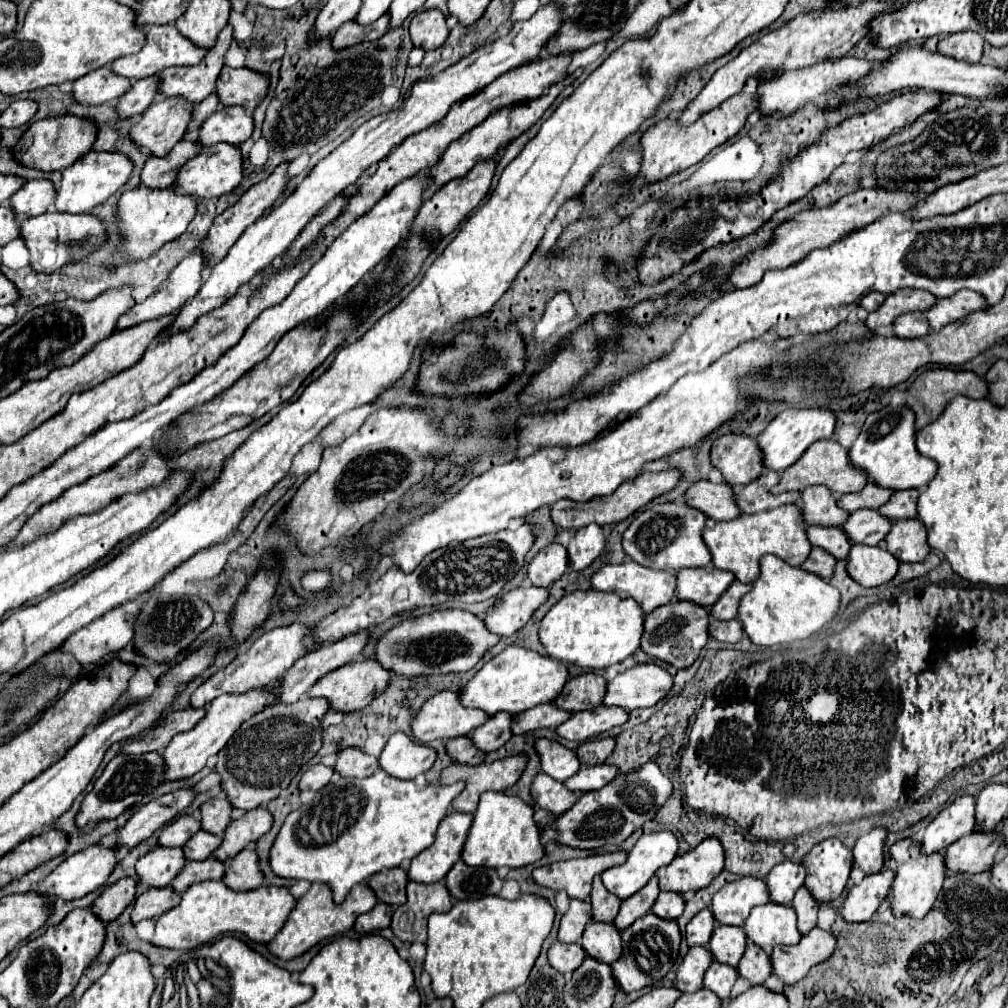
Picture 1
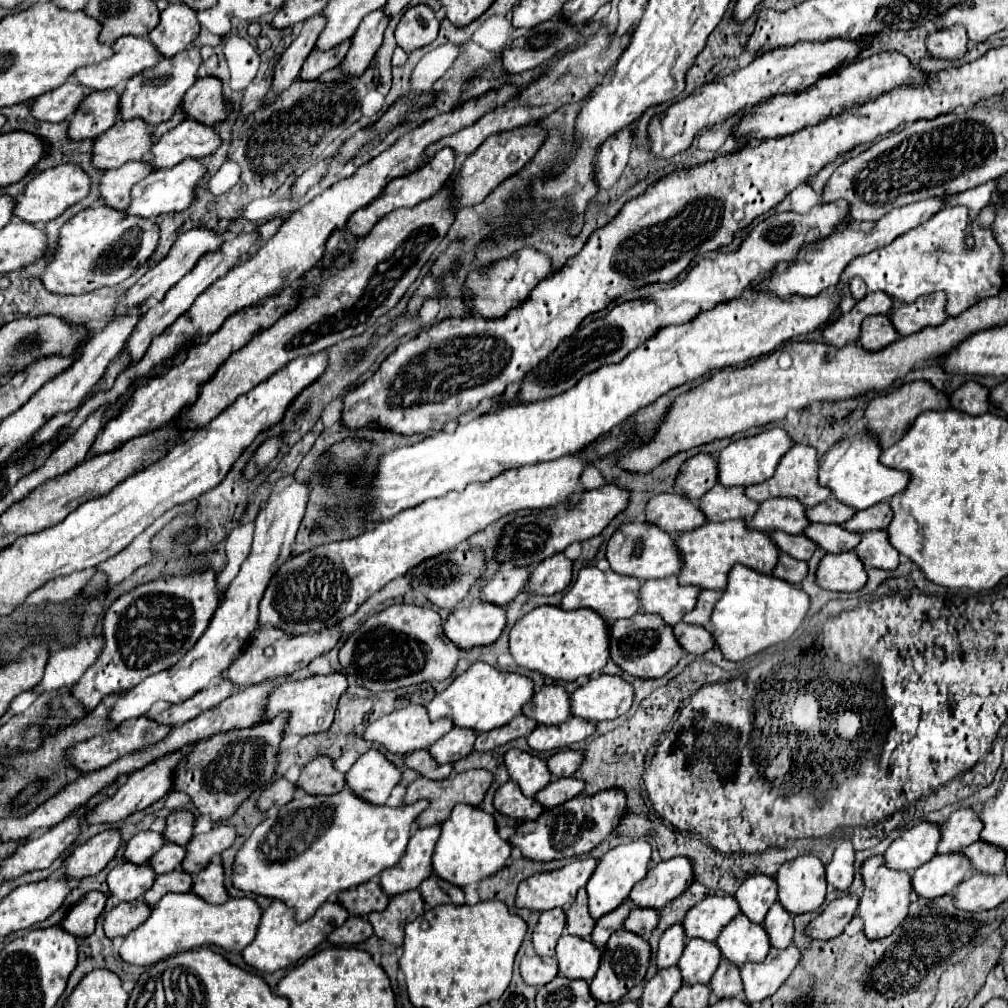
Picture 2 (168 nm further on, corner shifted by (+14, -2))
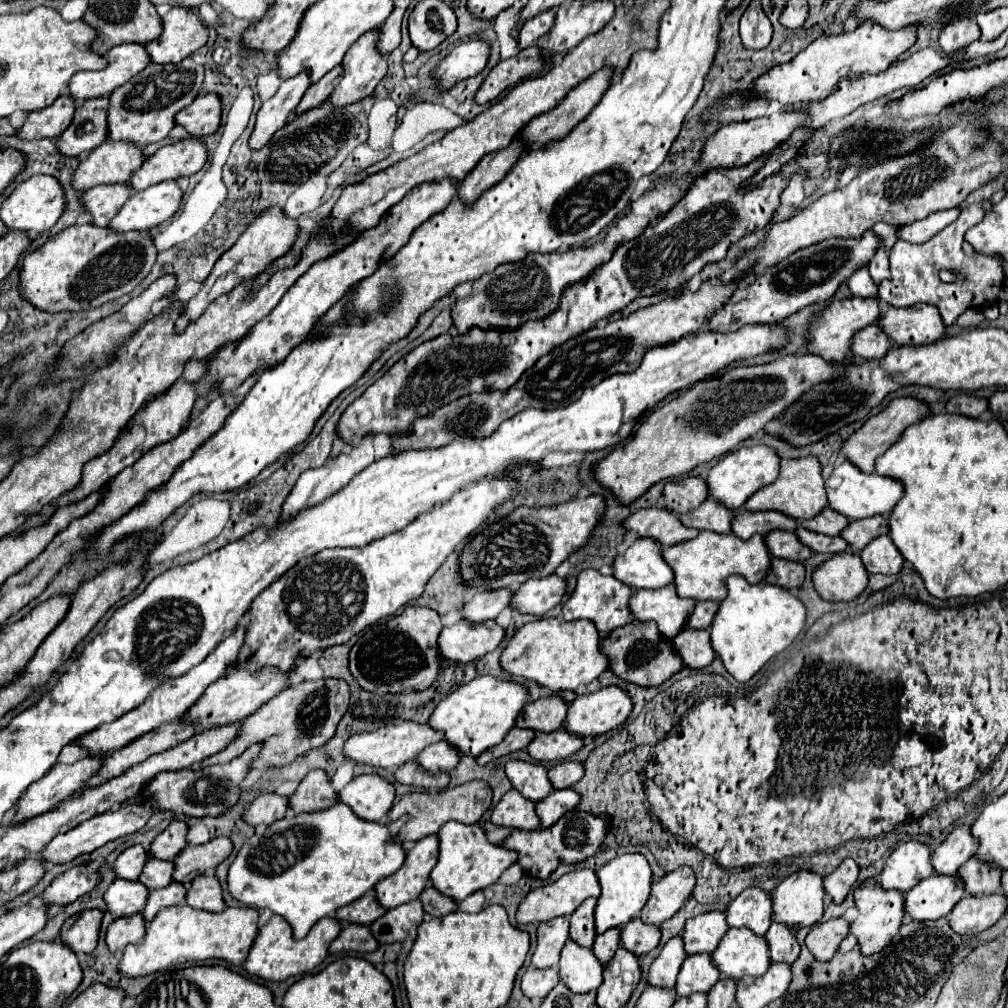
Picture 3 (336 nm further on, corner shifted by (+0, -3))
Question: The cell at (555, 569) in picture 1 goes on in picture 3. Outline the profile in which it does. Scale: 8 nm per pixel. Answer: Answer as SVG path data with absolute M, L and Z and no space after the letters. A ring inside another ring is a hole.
M502 587L496 591L476 591L462 609L464 619L478 621L478 623L484 619L496 619L498 613L510 605L512 597L514 597L514 591L508 587Z

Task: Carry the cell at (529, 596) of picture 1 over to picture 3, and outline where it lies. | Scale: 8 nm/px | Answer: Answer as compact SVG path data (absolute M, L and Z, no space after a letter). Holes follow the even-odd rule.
M462 619L452 627L442 629L438 637L438 649L442 659L468 663L496 649L504 641L504 637L506 629L500 627L494 619L482 623Z

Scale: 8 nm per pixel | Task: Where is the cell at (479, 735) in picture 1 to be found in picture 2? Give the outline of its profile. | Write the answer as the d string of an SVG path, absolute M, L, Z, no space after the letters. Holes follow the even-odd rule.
M452 728L446 736L436 740L436 744L428 748L428 752L438 764L454 764L456 760L472 752L474 740L476 740L474 732L466 728Z

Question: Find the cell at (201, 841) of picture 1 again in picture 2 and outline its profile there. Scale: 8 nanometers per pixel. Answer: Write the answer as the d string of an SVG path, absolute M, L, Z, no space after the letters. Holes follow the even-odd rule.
M164 844L156 854L150 856L150 866L156 874L166 874L172 872L176 868L180 868L182 858L186 856L186 850L182 846L176 844Z

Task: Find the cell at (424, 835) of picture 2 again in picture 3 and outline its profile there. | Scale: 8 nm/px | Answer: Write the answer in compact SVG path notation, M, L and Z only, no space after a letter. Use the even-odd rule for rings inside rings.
M428 835L416 841L414 847L408 851L404 865L376 885L380 905L392 909L412 899L418 899L424 887L428 885L430 871L438 861L438 851L440 851L438 835Z

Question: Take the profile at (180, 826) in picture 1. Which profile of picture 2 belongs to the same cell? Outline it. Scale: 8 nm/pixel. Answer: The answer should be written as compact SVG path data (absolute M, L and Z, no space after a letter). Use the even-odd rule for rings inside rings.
M138 832L134 834L124 848L124 860L132 864L144 864L154 852L160 850L164 844L164 838L160 832Z

